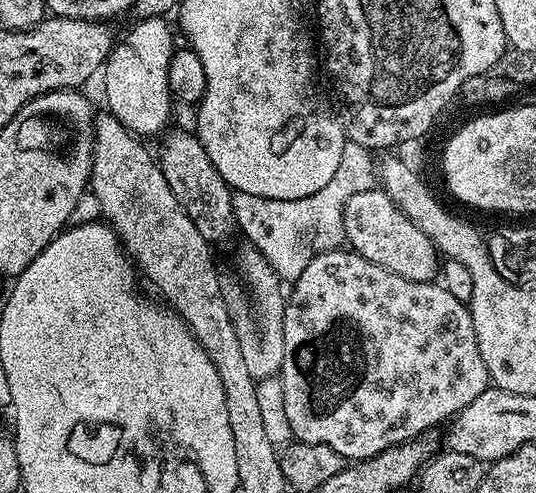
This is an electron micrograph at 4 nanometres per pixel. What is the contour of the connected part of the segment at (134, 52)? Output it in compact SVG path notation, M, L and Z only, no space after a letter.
M145 17L137 20L136 26L117 40L112 46L112 52L108 55L108 60L102 70L104 77L104 97L108 100L107 112L115 116L124 124L125 128L136 135L152 137L163 134L169 128L168 120L172 117L172 105L174 98L168 86L168 72L172 66L172 55L174 44L172 45L172 29L167 25L164 17Z

